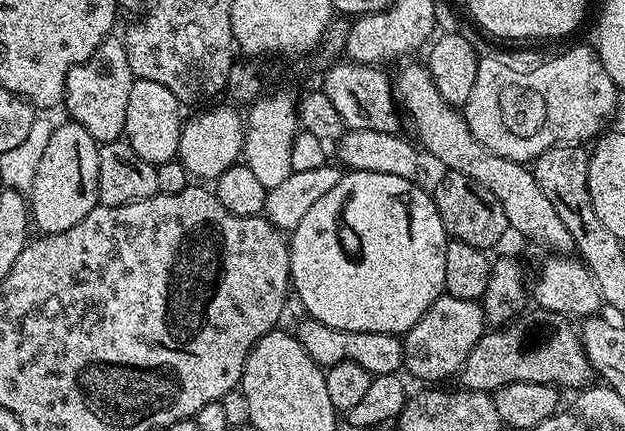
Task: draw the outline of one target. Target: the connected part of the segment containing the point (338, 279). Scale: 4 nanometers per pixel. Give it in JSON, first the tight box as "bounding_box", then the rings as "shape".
{"bounding_box":[289,171,448,334],"shape":[[[347,171],[324,194],[324,198],[319,198],[300,218],[300,226],[296,226],[292,235],[289,237],[290,245],[290,279],[292,281],[293,291],[304,302],[307,313],[313,319],[324,322],[324,326],[332,326],[336,330],[352,330],[353,332],[392,332],[395,334],[405,334],[408,329],[415,324],[436,302],[438,296],[443,295],[446,283],[444,282],[444,254],[448,237],[444,230],[444,222],[440,222],[440,214],[434,205],[433,195],[426,192],[414,180],[405,180],[396,174],[387,172],[351,172]]]}

